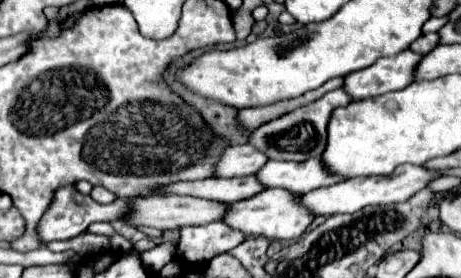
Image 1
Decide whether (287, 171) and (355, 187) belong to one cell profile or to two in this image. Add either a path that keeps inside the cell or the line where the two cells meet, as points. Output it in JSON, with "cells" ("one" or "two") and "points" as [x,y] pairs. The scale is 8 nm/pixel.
{"cells":"two","points":[[295,195],[298,195],[299,193],[308,193],[316,188],[331,186],[332,184],[344,181],[345,179]]}

